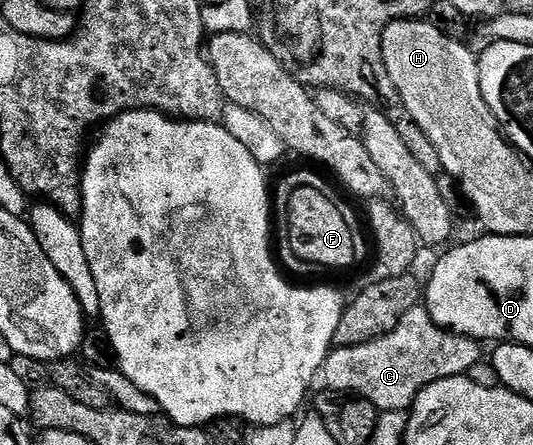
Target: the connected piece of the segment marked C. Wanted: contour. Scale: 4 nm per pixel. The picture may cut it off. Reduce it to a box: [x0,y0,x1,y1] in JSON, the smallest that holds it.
[323,307,483,412]

